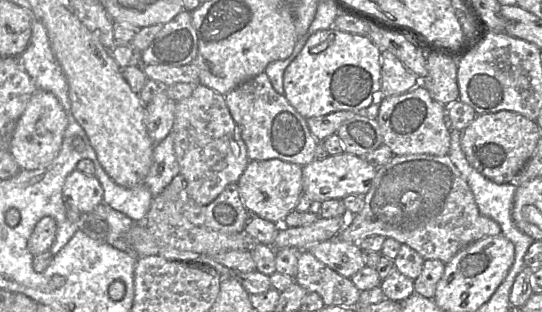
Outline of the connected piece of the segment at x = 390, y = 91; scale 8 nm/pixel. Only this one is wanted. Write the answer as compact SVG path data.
M381 52L380 95L389 97L401 95L421 84L421 79L391 52Z

